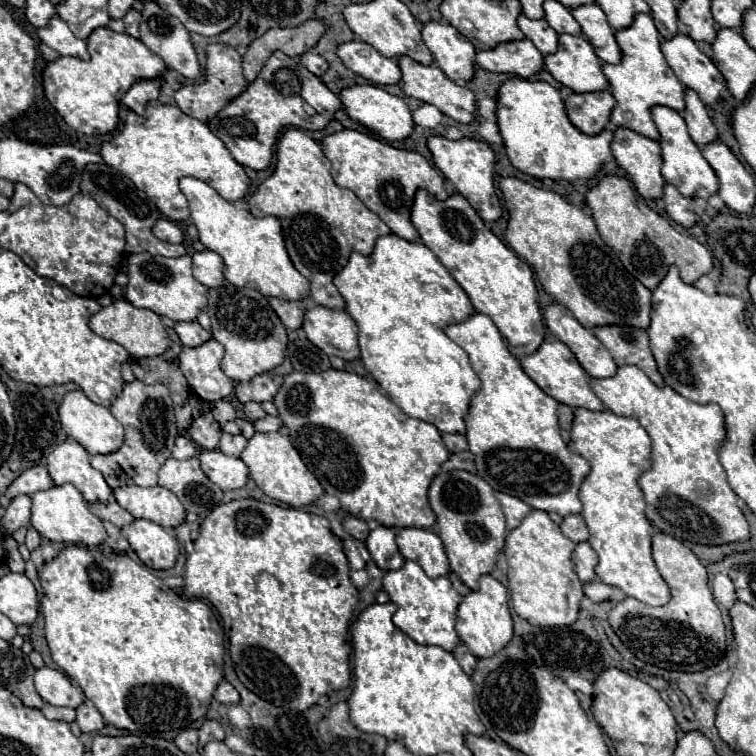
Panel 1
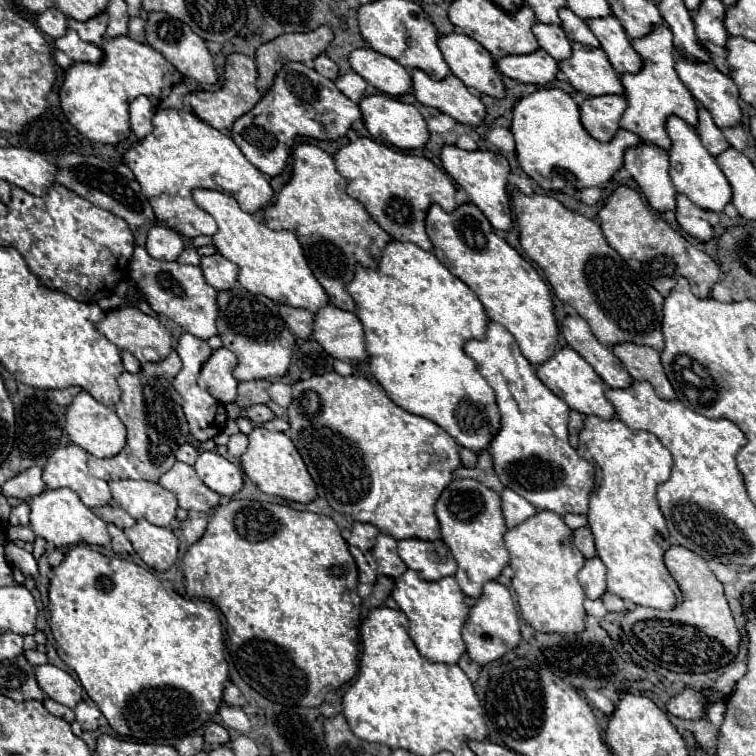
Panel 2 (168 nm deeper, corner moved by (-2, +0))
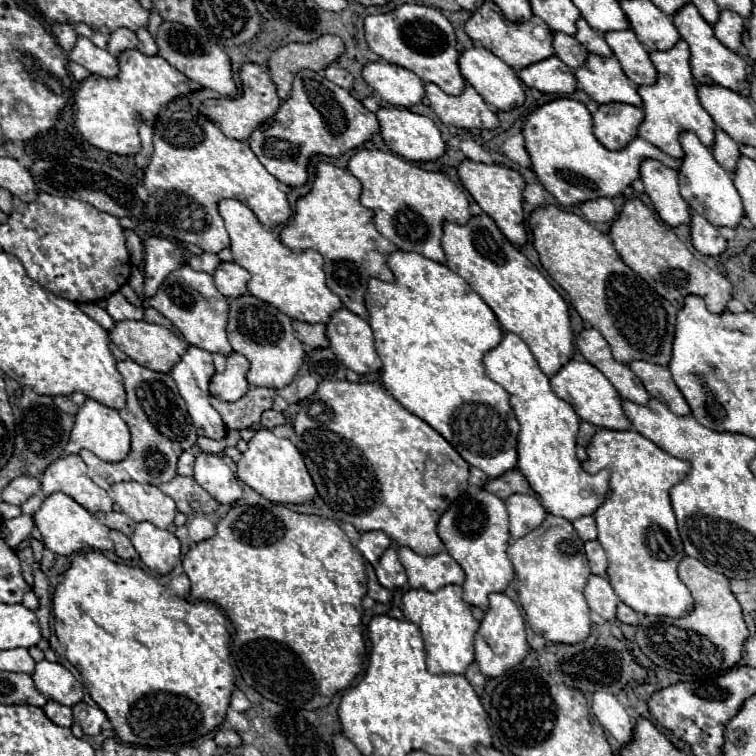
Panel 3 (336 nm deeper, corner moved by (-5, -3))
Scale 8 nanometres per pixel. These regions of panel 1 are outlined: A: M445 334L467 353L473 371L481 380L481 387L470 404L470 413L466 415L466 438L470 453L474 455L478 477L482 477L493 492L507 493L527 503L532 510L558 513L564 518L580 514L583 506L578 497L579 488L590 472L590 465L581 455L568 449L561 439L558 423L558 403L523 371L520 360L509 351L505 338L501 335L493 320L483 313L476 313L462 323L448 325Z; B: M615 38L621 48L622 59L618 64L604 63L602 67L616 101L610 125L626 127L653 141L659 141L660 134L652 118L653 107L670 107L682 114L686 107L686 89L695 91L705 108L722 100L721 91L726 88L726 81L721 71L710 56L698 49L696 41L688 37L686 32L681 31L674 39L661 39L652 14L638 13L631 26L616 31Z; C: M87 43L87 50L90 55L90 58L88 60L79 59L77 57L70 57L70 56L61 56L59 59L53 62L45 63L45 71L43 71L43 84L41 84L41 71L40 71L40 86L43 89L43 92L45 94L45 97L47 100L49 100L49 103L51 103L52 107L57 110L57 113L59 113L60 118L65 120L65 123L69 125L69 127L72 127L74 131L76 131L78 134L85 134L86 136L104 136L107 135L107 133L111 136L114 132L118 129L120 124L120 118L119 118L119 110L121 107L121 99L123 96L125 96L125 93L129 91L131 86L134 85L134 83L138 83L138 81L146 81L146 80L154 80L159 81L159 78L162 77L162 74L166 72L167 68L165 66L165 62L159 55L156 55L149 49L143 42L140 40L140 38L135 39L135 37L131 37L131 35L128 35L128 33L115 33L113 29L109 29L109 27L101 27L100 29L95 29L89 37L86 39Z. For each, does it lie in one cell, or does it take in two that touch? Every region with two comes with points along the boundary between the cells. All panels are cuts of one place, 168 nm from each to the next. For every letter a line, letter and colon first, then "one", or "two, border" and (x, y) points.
A: one
B: two, border (662, 39), (660, 44), (662, 55), (676, 78), (686, 88)
C: one

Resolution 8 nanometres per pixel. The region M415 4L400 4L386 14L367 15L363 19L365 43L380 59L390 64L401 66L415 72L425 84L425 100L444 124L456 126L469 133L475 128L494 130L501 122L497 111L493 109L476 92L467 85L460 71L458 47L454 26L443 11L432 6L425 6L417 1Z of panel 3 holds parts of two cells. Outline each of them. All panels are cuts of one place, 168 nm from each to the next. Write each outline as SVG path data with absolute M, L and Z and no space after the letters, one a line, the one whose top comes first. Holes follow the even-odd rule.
M400 4L386 14L367 15L363 19L365 43L380 59L415 72L424 84L436 84L450 96L460 96L467 87L466 79L460 71L458 47L454 26L443 11L432 6Z
M425 84L425 100L440 121L467 133L475 128L494 130L501 124L497 111L470 85L460 96L450 96L436 84Z

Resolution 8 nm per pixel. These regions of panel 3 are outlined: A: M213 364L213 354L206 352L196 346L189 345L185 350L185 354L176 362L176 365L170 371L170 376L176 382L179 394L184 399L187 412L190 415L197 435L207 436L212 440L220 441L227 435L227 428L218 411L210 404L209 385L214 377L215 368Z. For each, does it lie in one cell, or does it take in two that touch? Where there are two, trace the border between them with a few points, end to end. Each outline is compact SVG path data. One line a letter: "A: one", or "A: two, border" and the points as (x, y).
A: one

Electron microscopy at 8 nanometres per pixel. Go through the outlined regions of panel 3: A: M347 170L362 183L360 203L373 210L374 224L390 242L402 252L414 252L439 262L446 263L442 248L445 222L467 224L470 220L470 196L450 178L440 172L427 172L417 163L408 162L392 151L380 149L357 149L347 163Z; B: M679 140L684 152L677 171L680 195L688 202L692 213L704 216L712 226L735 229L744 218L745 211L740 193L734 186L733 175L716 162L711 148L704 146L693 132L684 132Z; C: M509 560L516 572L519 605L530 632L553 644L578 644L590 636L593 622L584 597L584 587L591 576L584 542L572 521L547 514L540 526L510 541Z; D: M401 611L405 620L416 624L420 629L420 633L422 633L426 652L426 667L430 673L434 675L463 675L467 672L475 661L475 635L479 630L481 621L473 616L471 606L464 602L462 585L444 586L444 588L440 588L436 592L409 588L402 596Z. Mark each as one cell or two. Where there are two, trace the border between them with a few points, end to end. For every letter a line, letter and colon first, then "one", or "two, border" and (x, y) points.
A: one
B: one
C: one
D: one

